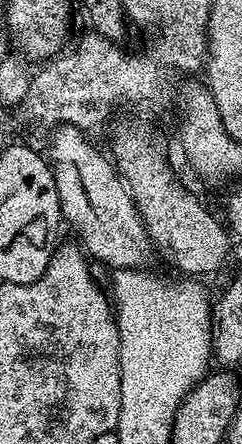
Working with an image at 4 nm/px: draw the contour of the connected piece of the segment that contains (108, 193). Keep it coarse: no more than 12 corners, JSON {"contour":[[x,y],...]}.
{"contour":[[64,123],[49,162],[62,218],[111,269],[151,238],[114,162]]}

